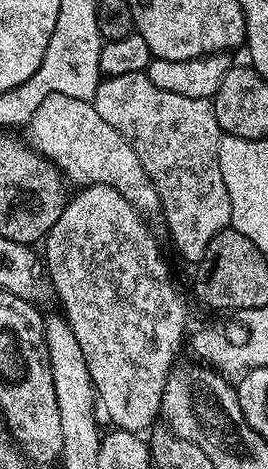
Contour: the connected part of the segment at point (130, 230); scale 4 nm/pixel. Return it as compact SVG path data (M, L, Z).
M91 184L82 187L78 192L81 193L74 200L72 197L66 203L65 207L61 209L55 226L51 226L51 230L43 237L43 245L45 244L45 260L43 256L43 264L47 269L52 291L55 293L55 296L57 292L62 306L65 307L65 312L63 312L64 319L67 321L70 330L74 332L75 338L78 339L79 348L83 352L83 358L86 359L89 374L93 379L96 399L99 401L102 409L105 407L105 412L109 415L110 422L113 423L110 425L122 432L136 432L141 434L144 433L144 428L150 427L149 429L152 429L154 427L154 425L152 426L153 419L158 419L161 409L161 391L165 378L174 363L175 357L173 355L176 354L177 347L181 344L181 335L185 332L185 306L169 282L169 270L161 258L161 252L157 249L156 242L153 241L152 236L145 229L146 221L119 194L119 190L115 190L106 184Z

